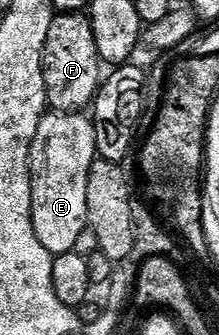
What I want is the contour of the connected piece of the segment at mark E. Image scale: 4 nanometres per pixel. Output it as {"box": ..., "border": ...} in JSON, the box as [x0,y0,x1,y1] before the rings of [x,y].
{"box":[28,111,98,255],"border":[[[48,111],[38,123],[28,156],[32,176],[32,222],[38,243],[53,255],[73,252],[80,236],[88,229],[88,200],[86,187],[90,183],[90,167],[98,159],[96,152],[96,122],[91,116],[83,117],[80,111]]]}

